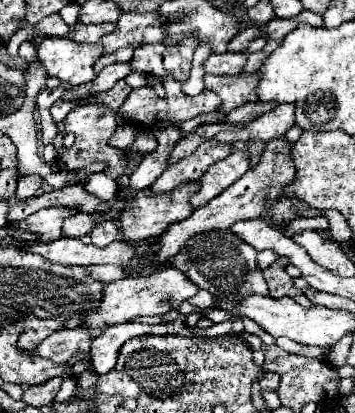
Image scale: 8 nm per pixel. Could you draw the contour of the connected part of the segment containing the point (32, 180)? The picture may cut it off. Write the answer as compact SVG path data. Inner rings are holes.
M26 174L26 176L22 176L20 182L18 182L16 196L18 196L20 200L26 200L26 198L30 198L30 196L36 196L38 190L40 190L40 186L42 186L42 178L40 178L38 174Z

